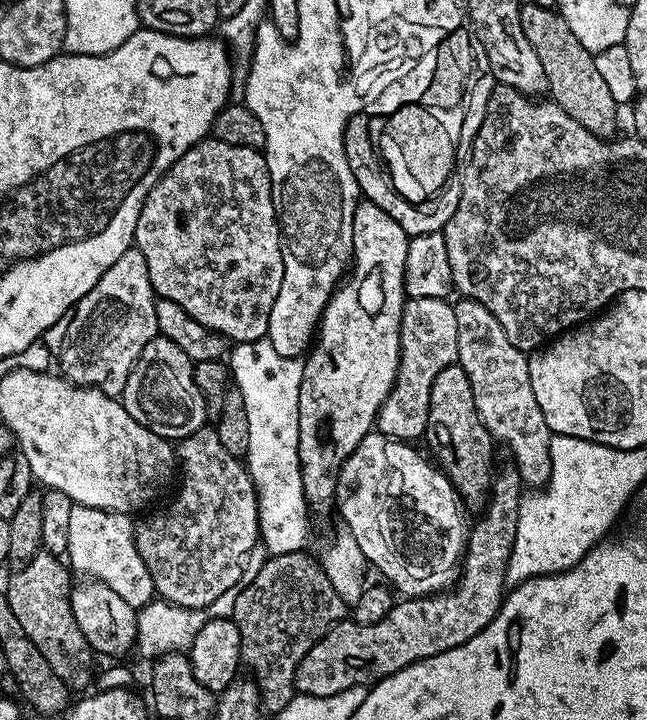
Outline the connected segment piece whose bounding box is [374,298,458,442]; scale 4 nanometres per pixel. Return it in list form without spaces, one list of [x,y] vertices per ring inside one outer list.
[[[411,298],[404,305],[400,323],[400,365],[394,386],[382,402],[376,415],[375,431],[381,437],[396,442],[414,442],[428,431],[430,414],[430,390],[434,378],[446,370],[446,366],[457,363],[458,318],[455,307],[447,299]]]

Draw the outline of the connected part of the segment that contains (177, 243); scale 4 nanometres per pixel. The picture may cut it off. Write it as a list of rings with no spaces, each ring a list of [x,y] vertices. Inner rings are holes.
[[[205,138],[186,150],[144,200],[134,246],[146,258],[152,289],[159,299],[178,302],[190,318],[229,342],[267,337],[270,310],[282,290],[284,245],[272,201],[270,170],[261,149]]]

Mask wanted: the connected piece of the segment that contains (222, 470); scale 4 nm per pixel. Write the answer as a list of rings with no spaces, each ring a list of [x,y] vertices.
[[[212,426],[199,428],[185,440],[179,441],[178,466],[182,476],[184,472],[185,480],[181,482],[176,497],[169,502],[168,508],[135,525],[136,545],[138,554],[142,554],[142,562],[146,562],[150,570],[150,578],[154,578],[156,596],[161,601],[174,606],[207,610],[212,602],[225,599],[244,580],[244,568],[248,565],[250,554],[258,547],[257,491],[247,467],[237,457],[231,456],[226,446],[222,446]]]

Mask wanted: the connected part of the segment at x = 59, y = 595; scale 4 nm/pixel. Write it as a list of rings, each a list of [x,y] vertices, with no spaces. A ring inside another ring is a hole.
[[[40,551],[33,560],[26,562],[12,576],[6,595],[10,602],[10,610],[18,617],[22,630],[26,630],[26,638],[50,662],[50,670],[68,684],[69,689],[84,688],[93,683],[92,659],[94,653],[86,642],[86,634],[78,626],[72,609],[73,573],[69,565],[59,556],[51,556],[49,552]]]

